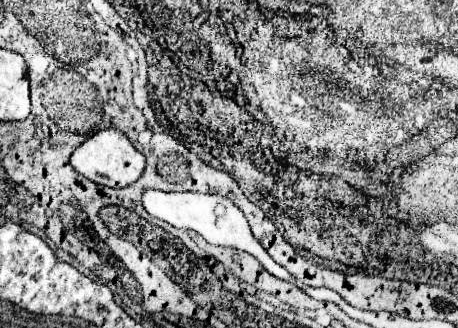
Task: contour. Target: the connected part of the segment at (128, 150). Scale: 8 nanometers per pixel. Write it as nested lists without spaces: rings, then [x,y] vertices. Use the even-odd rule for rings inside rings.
[[[108,128],[108,130],[100,130],[96,134],[92,134],[88,140],[84,140],[70,156],[70,166],[86,176],[88,180],[102,184],[102,186],[110,186],[110,188],[124,188],[132,182],[136,182],[140,178],[140,174],[144,172],[146,160],[144,156],[132,146],[132,142],[128,140],[128,136],[116,128]]]

